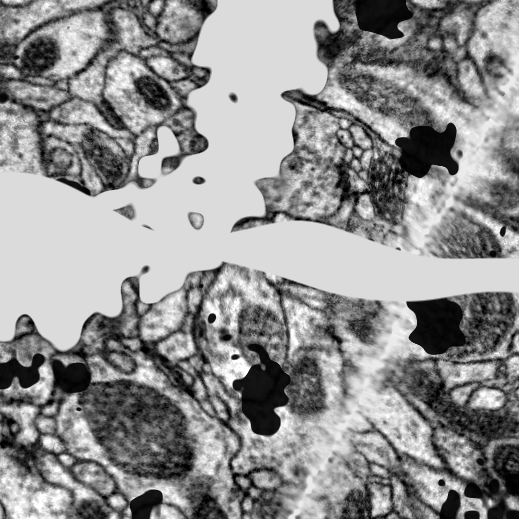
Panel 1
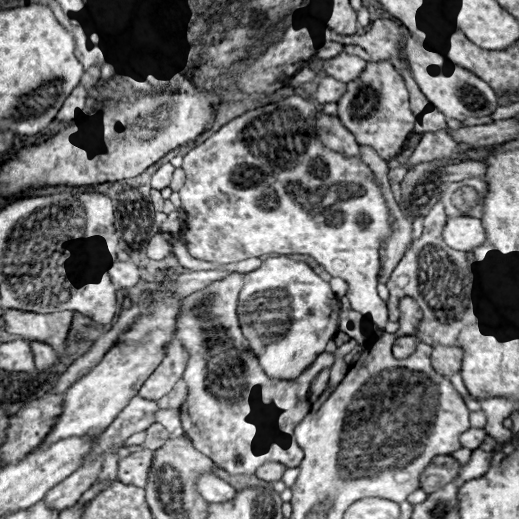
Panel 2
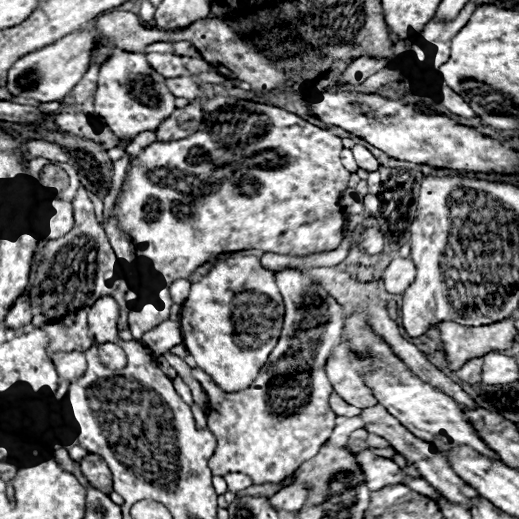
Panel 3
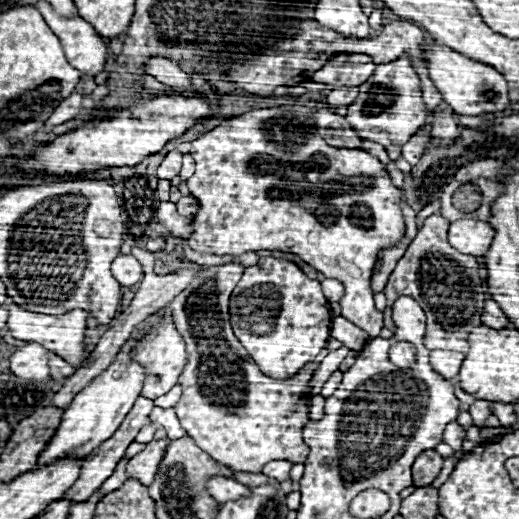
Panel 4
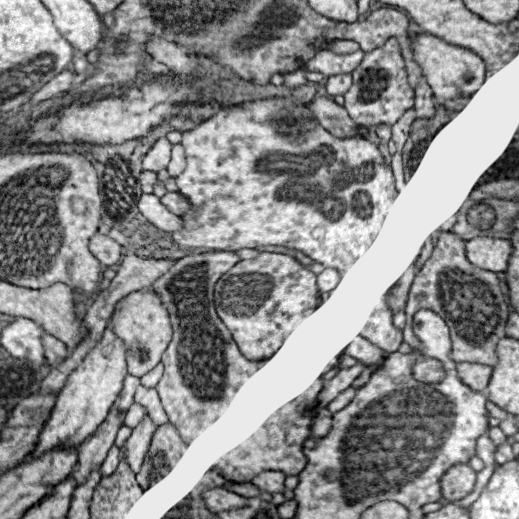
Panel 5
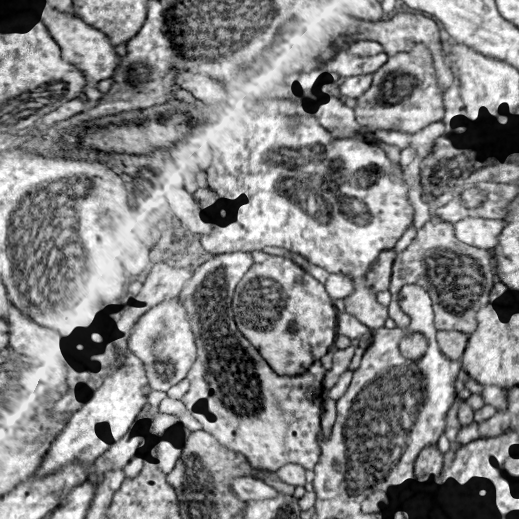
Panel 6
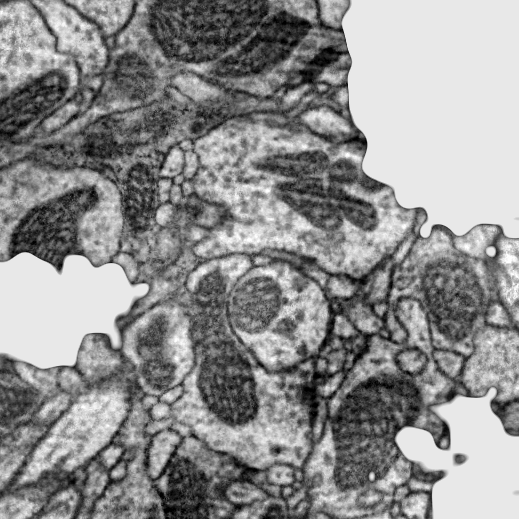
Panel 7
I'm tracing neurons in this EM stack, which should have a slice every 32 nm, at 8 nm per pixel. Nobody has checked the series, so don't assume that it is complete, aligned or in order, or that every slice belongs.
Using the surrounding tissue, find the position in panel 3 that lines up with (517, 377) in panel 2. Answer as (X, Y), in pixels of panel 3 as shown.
(4, 379)

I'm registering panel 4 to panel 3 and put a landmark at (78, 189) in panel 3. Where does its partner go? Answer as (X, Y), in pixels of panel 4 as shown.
(441, 207)

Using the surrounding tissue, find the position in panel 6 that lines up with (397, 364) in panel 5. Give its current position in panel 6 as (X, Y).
(384, 340)

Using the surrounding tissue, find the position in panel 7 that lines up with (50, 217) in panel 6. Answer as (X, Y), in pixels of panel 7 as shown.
(53, 232)

